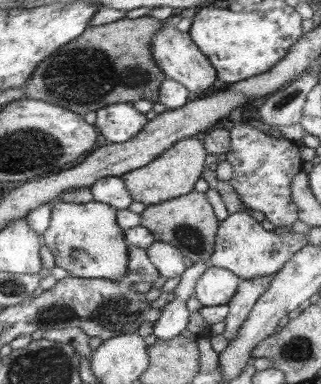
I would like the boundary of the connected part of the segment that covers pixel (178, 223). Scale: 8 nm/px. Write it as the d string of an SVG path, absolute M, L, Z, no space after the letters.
M194 190L186 196L174 198L162 204L150 205L141 216L143 219L141 226L146 226L154 234L156 241L177 246L176 248L180 248L184 257L193 263L206 260L208 268L214 266L212 254L215 254L217 233L221 222L214 214L214 206L208 202L206 194Z

